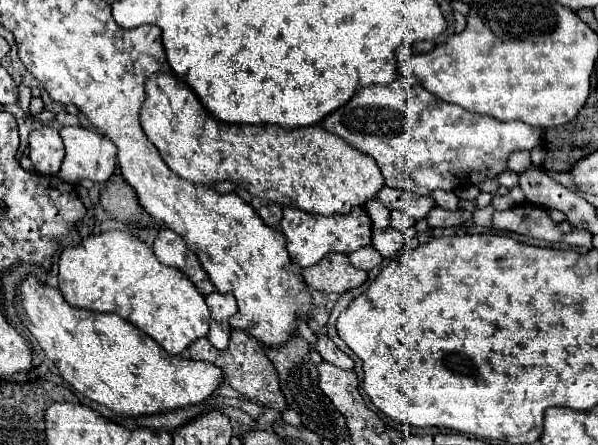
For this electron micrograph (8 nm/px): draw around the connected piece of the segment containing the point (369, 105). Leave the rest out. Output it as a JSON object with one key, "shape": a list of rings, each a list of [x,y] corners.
{"shape":[[[399,76],[395,82],[387,86],[369,86],[361,88],[345,106],[337,108],[331,116],[327,116],[321,126],[327,132],[337,134],[353,148],[375,158],[385,184],[391,188],[401,188],[415,192],[419,196],[429,196],[433,190],[449,190],[481,184],[485,180],[497,178],[503,170],[507,170],[507,160],[515,150],[533,150],[543,140],[543,130],[535,126],[527,126],[523,122],[497,122],[491,116],[481,116],[467,112],[455,104],[443,102],[435,94],[427,92],[413,76]]]}

